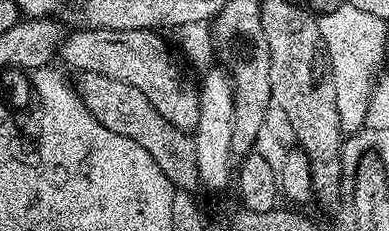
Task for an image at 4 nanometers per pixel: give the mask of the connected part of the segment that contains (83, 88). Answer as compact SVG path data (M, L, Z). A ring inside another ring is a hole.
M83 72L79 78L80 99L103 126L118 132L118 136L126 136L142 148L146 148L146 152L150 152L150 156L156 161L158 168L162 168L162 172L172 181L173 187L177 191L188 192L193 189L192 185L197 185L196 145L193 142L193 135L189 131L180 130L173 122L166 120L166 116L162 116L162 112L158 112L158 108L154 108L152 101L146 96L142 96L142 92L138 92L138 88L134 88L134 84L126 84L122 80L114 80L110 76L102 76L98 72Z

